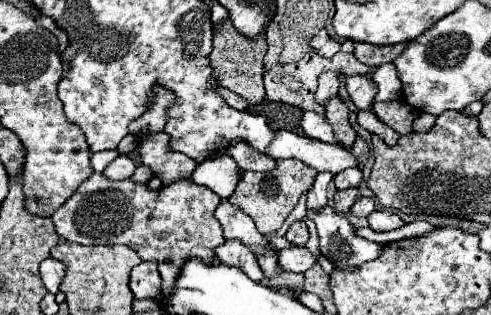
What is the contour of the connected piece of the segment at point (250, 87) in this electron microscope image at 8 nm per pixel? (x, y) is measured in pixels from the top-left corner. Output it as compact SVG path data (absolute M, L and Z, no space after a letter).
M226 18L222 24L214 26L214 50L210 54L210 64L214 68L214 76L222 88L228 88L236 94L240 94L244 100L250 104L260 104L264 100L264 84L262 84L262 74L264 74L264 54L268 50L264 34L258 34L258 38L248 38L242 36Z

